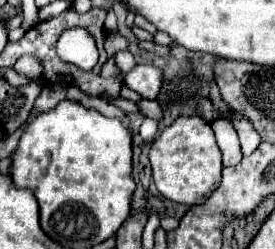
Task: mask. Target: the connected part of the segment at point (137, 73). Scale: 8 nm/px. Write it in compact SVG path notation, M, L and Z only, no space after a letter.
M139 64L125 74L125 86L135 90L141 98L157 98L163 86L163 70L153 64Z

